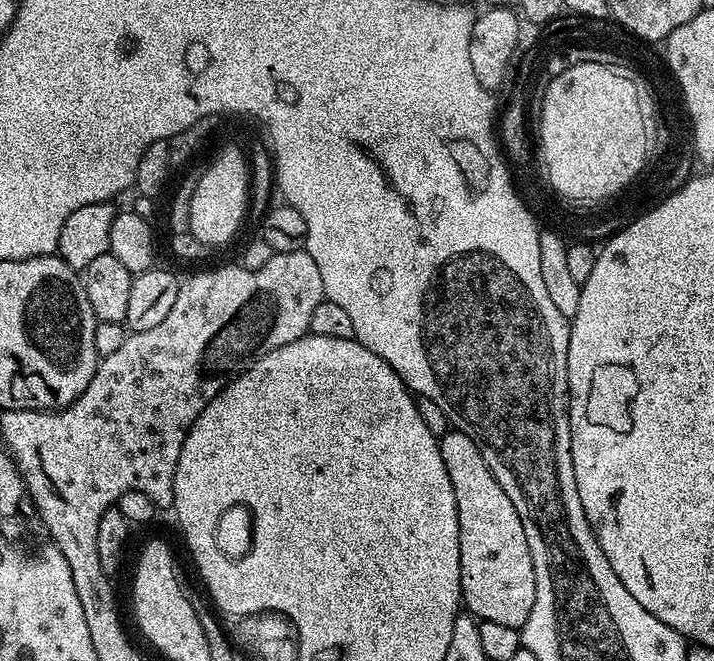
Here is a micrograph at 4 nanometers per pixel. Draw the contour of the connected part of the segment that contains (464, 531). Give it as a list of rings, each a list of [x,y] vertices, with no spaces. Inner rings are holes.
[[[449,430],[439,437],[442,463],[446,466],[446,475],[450,477],[450,486],[454,486],[454,502],[458,506],[458,538],[460,539],[460,595],[462,604],[477,621],[499,622],[501,626],[523,629],[530,610],[534,607],[534,562],[530,558],[530,546],[526,546],[526,530],[522,530],[522,518],[514,510],[506,490],[498,486],[498,478],[486,466],[482,450],[466,434]]]

